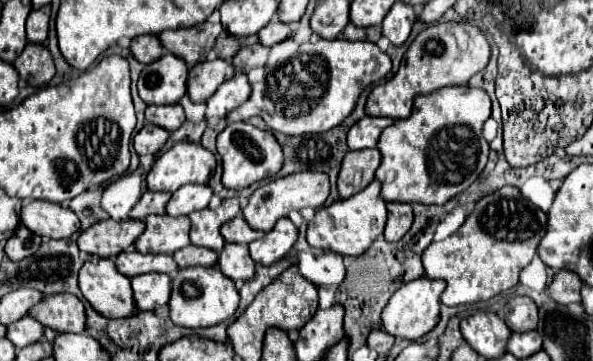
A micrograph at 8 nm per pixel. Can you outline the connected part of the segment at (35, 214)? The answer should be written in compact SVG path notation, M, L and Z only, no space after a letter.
M32 201L24 205L20 221L34 233L50 239L72 237L80 229L80 219L72 209L50 201Z

